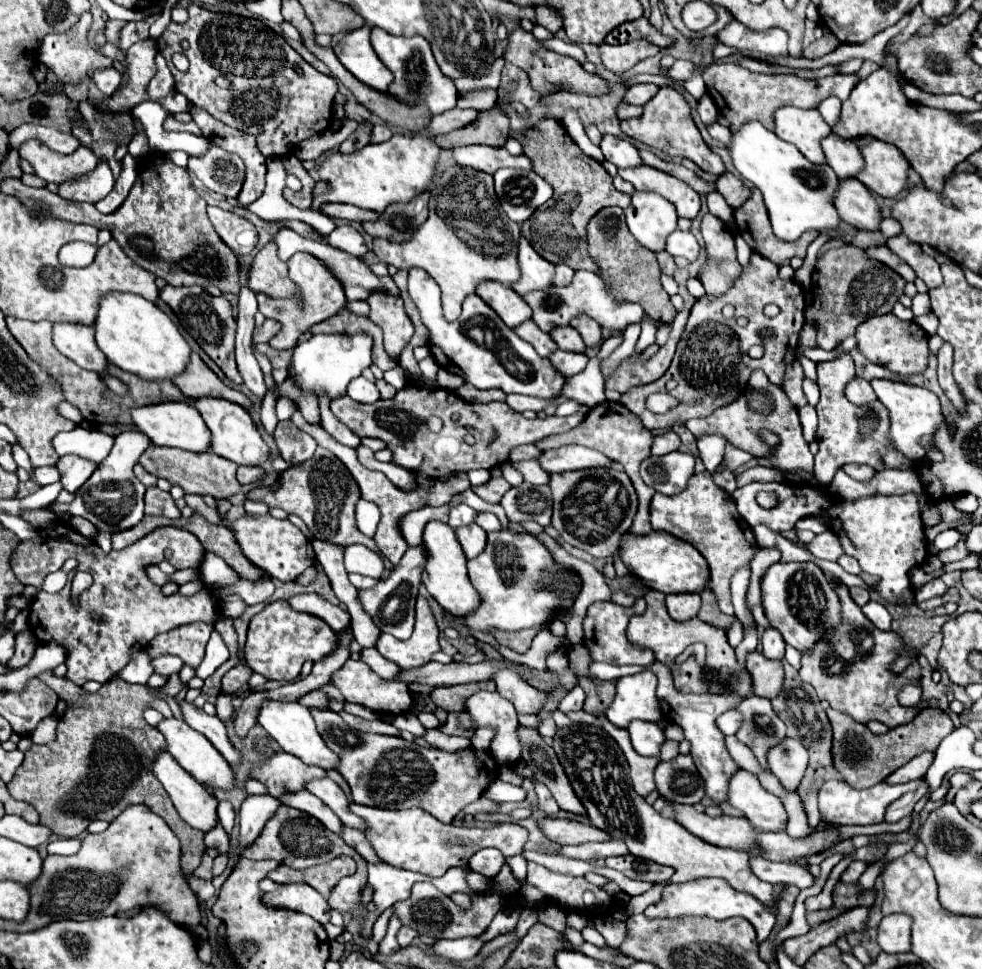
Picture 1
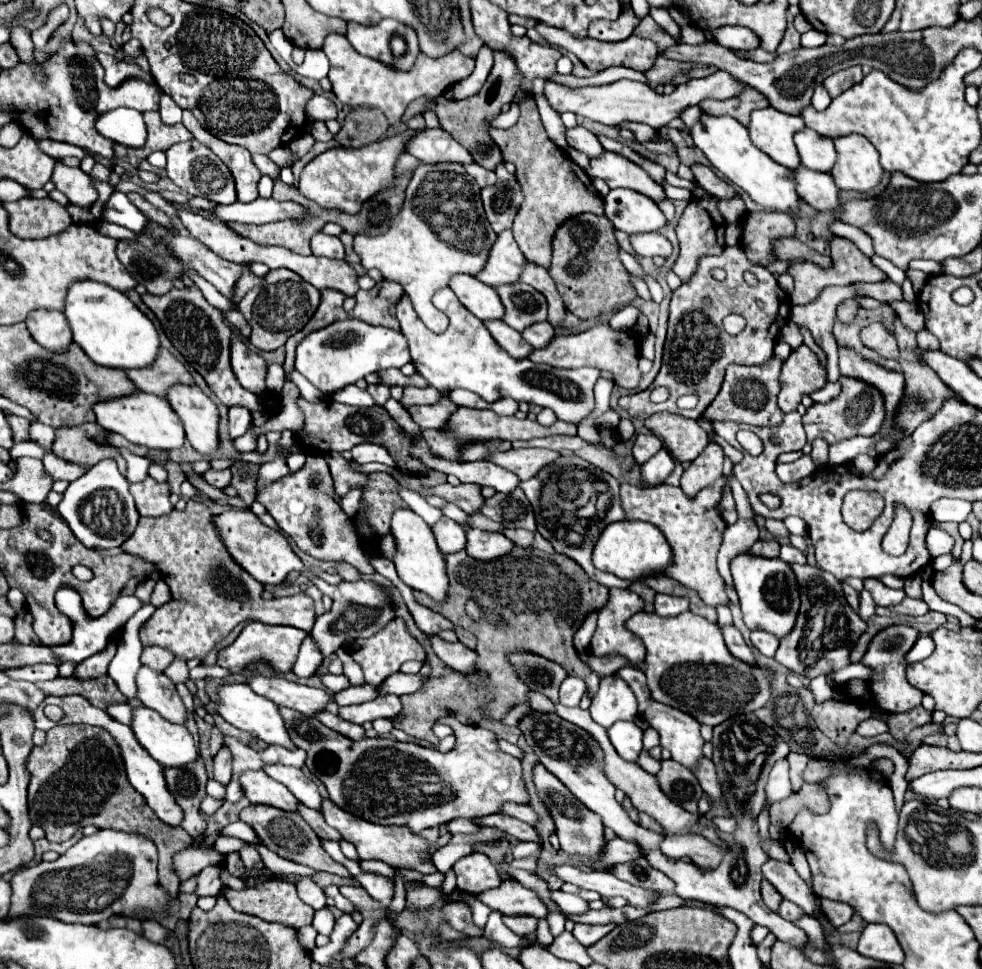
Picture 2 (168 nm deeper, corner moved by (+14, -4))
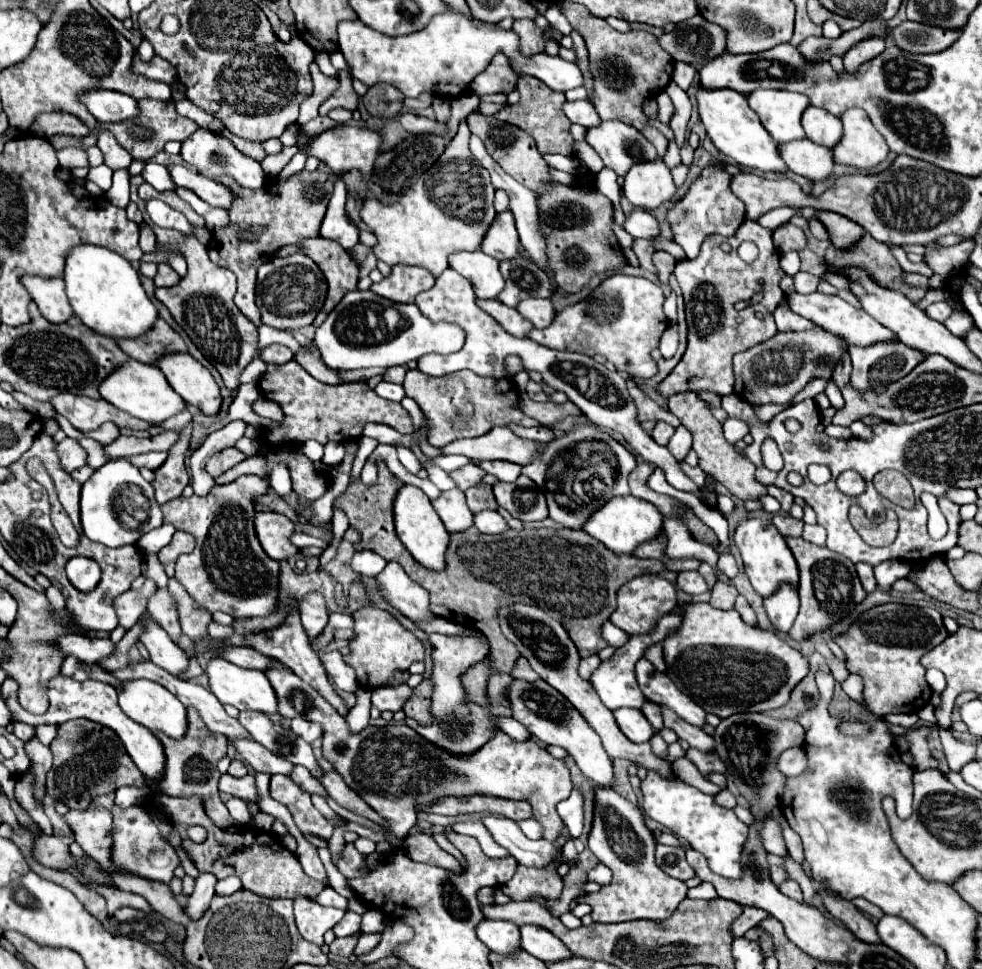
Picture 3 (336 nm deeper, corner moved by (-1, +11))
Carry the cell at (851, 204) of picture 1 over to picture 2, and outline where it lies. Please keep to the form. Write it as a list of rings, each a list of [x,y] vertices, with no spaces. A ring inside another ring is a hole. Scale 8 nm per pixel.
[[[798,166],[794,170],[796,192],[816,210],[834,210],[838,206],[838,190],[830,174]]]

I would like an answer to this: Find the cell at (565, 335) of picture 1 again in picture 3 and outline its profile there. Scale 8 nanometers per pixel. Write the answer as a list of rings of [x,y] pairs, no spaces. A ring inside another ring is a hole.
[[[525,299],[519,303],[517,311],[529,319],[537,329],[545,329],[555,319],[555,309],[551,299]]]

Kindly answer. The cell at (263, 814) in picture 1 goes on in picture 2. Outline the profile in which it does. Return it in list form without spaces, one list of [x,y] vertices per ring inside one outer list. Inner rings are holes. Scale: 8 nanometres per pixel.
[[[216,864],[216,868],[204,868],[204,872],[200,872],[200,876],[196,878],[196,890],[194,894],[200,896],[216,896],[222,888],[220,882],[220,870],[222,864]]]

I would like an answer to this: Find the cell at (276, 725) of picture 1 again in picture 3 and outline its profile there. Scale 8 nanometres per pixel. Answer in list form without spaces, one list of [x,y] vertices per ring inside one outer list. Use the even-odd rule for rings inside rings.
[[[211,659],[207,665],[207,675],[209,675],[211,691],[215,693],[215,697],[221,703],[231,703],[239,711],[249,709],[249,711],[259,711],[259,713],[267,713],[267,715],[279,713],[275,689],[271,687],[271,683],[267,681],[263,671],[251,671],[251,669],[243,669],[239,665],[231,665],[229,661],[223,661],[223,659]]]

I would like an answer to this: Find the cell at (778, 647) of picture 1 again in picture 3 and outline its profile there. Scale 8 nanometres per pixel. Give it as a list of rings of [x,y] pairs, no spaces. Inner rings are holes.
[[[783,585],[777,593],[773,593],[773,597],[767,597],[763,601],[763,605],[765,605],[765,611],[767,611],[773,627],[781,633],[787,633],[799,611],[797,591],[789,585]]]

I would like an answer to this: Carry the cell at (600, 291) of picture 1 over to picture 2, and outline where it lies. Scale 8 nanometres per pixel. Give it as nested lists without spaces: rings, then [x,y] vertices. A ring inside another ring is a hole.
[[[516,282],[516,284],[500,284],[494,288],[504,304],[504,316],[502,322],[512,326],[514,330],[524,330],[528,324],[546,320],[546,300],[540,292],[534,288],[528,288],[528,284]]]

